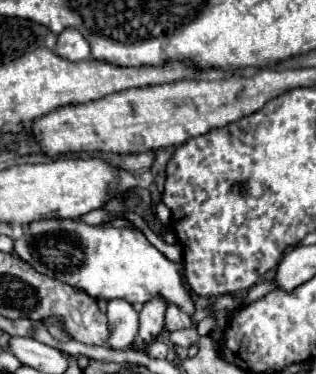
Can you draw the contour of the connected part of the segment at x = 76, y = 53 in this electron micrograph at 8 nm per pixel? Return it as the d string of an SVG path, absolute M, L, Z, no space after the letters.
M67 28L59 34L53 52L69 62L87 60L89 58L89 42L75 28Z

